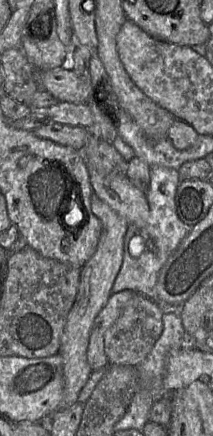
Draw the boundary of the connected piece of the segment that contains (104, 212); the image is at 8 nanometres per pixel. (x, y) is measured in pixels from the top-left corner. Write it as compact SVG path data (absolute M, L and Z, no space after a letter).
M95 193L91 197L91 209L102 223L102 234L95 252L81 268L76 298L61 335L57 354L60 354L63 362L63 396L57 411L65 410L78 402L80 391L91 374L92 369L87 361L90 333L95 318L112 295L112 287L122 265L124 237L129 227L128 222Z

